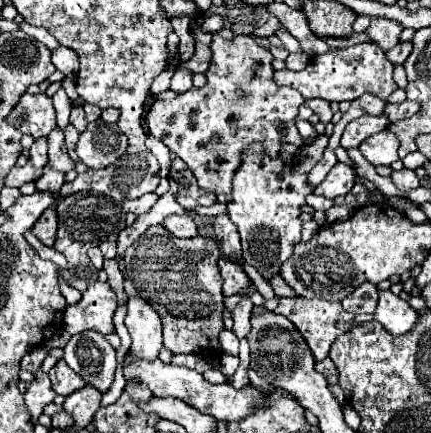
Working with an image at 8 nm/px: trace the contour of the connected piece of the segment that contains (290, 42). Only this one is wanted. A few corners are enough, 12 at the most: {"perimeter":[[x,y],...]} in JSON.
{"perimeter":[[278,30],[288,52],[302,52],[298,40],[288,30]]}

